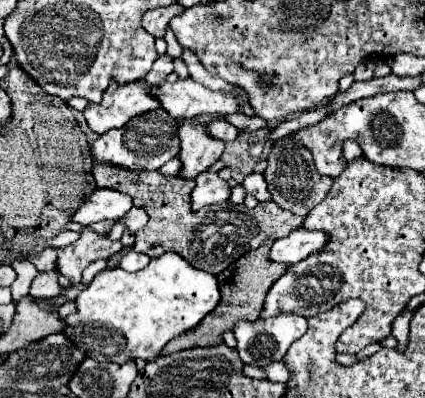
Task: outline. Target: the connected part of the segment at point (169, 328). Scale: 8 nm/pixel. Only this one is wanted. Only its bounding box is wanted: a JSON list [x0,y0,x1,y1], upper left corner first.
[63,253,219,363]

